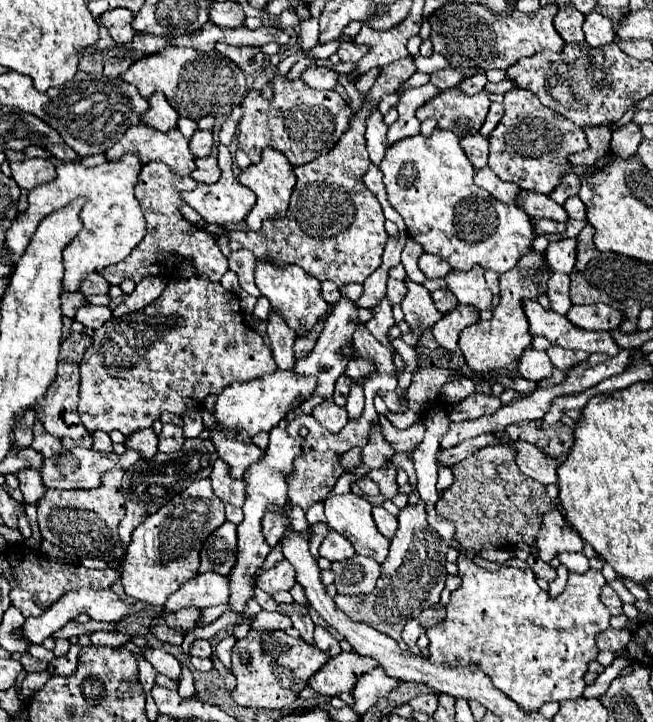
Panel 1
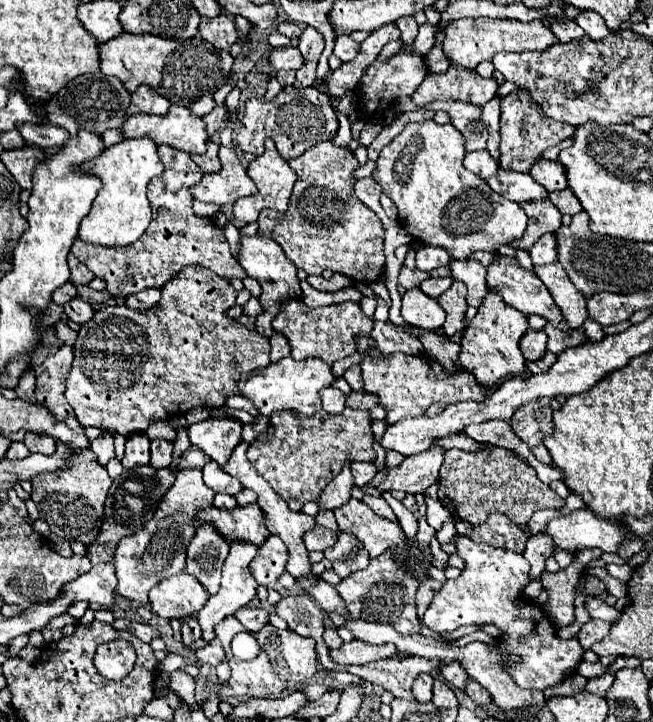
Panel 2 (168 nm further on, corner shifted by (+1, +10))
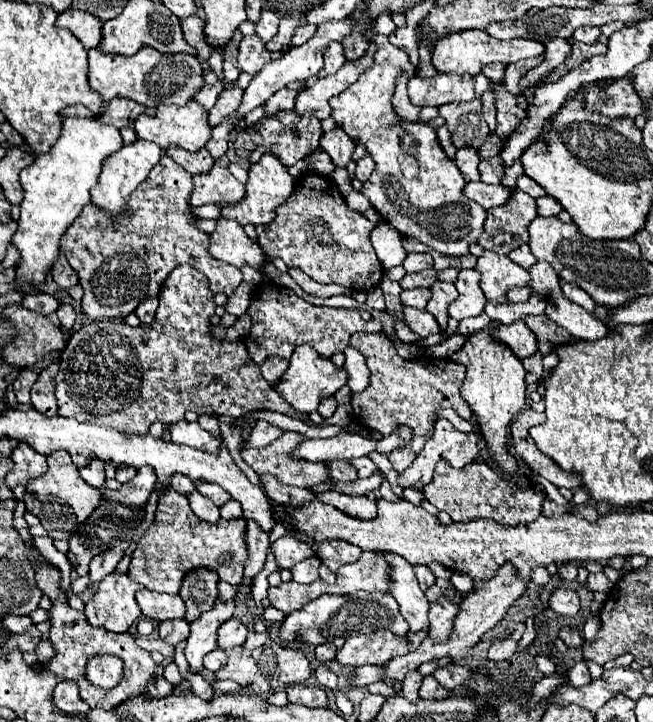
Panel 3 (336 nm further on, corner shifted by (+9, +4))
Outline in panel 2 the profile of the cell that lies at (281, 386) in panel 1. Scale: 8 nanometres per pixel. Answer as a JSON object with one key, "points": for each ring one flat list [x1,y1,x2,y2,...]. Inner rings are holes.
{"points":[[285,357,277,363,271,363,269,367,261,369,261,371,253,371,253,373,247,373,245,377,241,377,239,391,243,397,251,399,255,403,255,407,259,409,259,413,265,417,271,417,273,411,285,411,285,409,293,409,293,411,299,411,301,415,309,417,309,415,321,411,319,391,323,387,329,387,333,381,335,381,335,375,331,373,331,367,325,365,317,357,309,357,303,361]]}

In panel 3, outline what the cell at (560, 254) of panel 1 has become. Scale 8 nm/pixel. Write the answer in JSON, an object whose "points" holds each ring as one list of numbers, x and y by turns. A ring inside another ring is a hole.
{"points":[[521,245,521,247,513,249,513,251,509,253,509,259,513,259,515,263,521,263,521,267,525,267,525,269,529,269,529,267,537,261,527,245]]}

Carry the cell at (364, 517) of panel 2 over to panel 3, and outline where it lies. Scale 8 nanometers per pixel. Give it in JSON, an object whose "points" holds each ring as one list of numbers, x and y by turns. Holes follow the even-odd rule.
{"points":[[381,551,381,555,387,561,389,593,399,603,401,615,407,619,407,623,413,631,429,629,429,621,427,621,429,601,427,601,425,593,419,589,413,567,409,563,405,563,405,559,401,559,401,555,393,555,389,551]]}

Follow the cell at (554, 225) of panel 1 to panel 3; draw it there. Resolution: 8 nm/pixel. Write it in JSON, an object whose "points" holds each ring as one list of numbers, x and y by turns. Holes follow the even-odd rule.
{"points":[[517,189,509,203,489,209,489,219,485,225,485,235,481,237,481,247,507,255,515,247,529,241,527,227,535,217,535,199]]}

